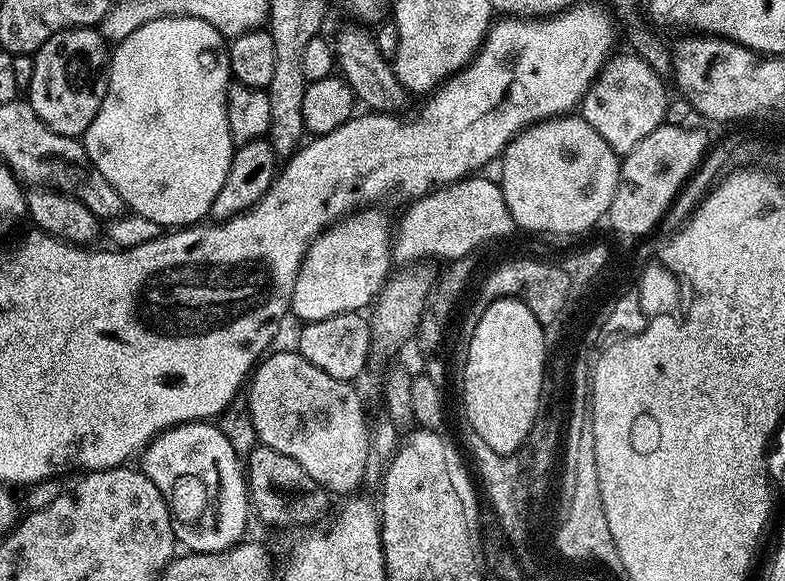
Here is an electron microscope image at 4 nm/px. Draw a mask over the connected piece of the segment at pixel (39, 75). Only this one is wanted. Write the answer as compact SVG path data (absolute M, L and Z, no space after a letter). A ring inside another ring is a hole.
M95 27L90 28L64 28L54 34L34 54L34 74L30 78L30 86L26 90L28 104L58 134L83 137L84 132L94 122L94 114L98 114L98 106L102 95L102 77L106 72L106 41Z

